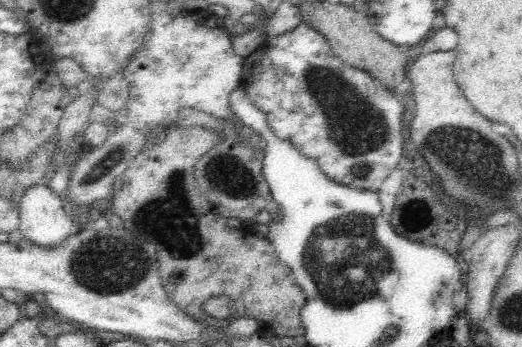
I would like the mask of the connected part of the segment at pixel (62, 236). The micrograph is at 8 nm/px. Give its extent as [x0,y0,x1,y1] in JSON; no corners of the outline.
[18,185,81,248]

